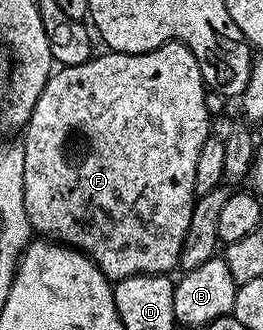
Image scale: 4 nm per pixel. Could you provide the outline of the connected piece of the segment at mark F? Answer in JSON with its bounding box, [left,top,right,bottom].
[23,41,211,283]

